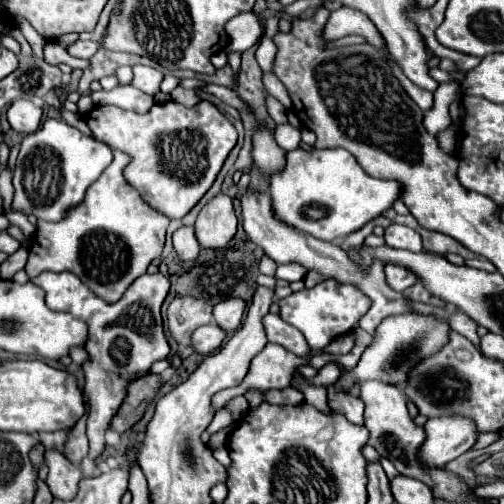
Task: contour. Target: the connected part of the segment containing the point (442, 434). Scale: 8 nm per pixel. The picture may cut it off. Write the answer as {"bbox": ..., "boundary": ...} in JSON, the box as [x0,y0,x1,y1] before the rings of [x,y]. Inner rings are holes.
{"bbox":[420,416,478,468],"boundary":[[[440,416],[426,422],[426,442],[420,448],[420,460],[426,466],[444,468],[450,460],[468,452],[478,440],[474,420],[466,416]]]}

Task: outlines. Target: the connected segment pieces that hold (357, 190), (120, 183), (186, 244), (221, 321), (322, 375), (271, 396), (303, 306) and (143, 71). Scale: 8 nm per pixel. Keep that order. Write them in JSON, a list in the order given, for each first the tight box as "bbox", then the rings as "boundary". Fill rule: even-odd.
[{"bbox":[270,148,400,242],"boundary":[[[344,148],[286,152],[286,166],[270,176],[272,208],[284,224],[294,224],[306,234],[326,242],[336,242],[392,208],[400,194],[400,184],[366,174],[356,158]]]},{"bbox":[26,148,170,302],"boundary":[[[112,148],[112,154],[114,154],[112,164],[102,172],[100,180],[96,180],[88,188],[82,204],[72,208],[66,214],[66,218],[60,222],[38,220],[38,232],[32,240],[30,258],[26,264],[26,272],[30,278],[38,276],[44,270],[52,270],[52,272],[68,270],[68,272],[76,274],[96,296],[104,298],[106,302],[116,302],[122,296],[122,292],[138,276],[142,276],[146,272],[150,262],[160,256],[162,246],[164,246],[164,238],[166,238],[166,228],[168,228],[170,220],[162,212],[158,212],[156,208],[150,208],[146,204],[146,200],[142,200],[142,196],[126,182],[124,168],[130,164],[130,156],[116,150],[116,148]]]},{"bbox":[174,226,200,260],"boundary":[[[180,226],[174,234],[174,250],[178,252],[178,256],[182,260],[196,260],[198,252],[200,252],[200,244],[196,240],[194,234],[194,226]]]},{"bbox":[214,298,246,332],"boundary":[[[238,298],[222,300],[214,306],[214,322],[226,332],[234,332],[242,324],[244,308],[246,308],[244,300],[238,300]]]},{"bbox":[308,362,342,386],"boundary":[[[330,362],[330,364],[326,364],[326,366],[318,372],[316,378],[308,378],[308,382],[316,384],[316,386],[332,386],[332,384],[340,378],[340,374],[342,374],[340,366],[338,366],[336,362]]]},{"bbox":[262,388,304,404],"boundary":[[[282,388],[282,390],[270,390],[270,392],[262,392],[264,402],[268,404],[300,404],[304,400],[304,396],[296,390],[296,388]]]},{"bbox":[280,280,370,352],"boundary":[[[324,280],[314,288],[304,288],[280,300],[280,316],[296,326],[314,352],[322,352],[330,340],[352,330],[358,320],[368,312],[370,298],[354,284],[338,284],[338,280]]]},{"bbox":[130,66,162,94],"boundary":[[[134,66],[132,72],[134,72],[134,78],[132,78],[130,86],[138,88],[146,94],[158,92],[158,86],[162,82],[162,72],[154,70],[154,68],[148,68],[148,66]]]}]

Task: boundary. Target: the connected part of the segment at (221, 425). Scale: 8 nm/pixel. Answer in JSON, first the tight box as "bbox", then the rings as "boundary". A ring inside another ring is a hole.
{"bbox":[208,408,234,434],"boundary":[[[220,408],[220,410],[216,412],[216,416],[214,416],[212,424],[208,426],[208,432],[210,432],[210,434],[214,434],[214,432],[220,432],[220,430],[228,428],[232,422],[234,422],[234,418],[232,418],[232,412],[230,412],[230,410],[226,410],[226,408]]]}

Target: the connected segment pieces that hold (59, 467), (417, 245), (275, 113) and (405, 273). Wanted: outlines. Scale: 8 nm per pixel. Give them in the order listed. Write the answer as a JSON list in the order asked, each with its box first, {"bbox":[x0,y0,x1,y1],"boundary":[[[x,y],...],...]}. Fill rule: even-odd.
[{"bbox":[46,450,82,500],"boundary":[[[46,450],[46,462],[50,468],[46,484],[50,486],[54,498],[72,500],[78,492],[78,482],[82,480],[82,472],[74,464],[70,464],[58,450]]]},{"bbox":[384,224,422,252],"boundary":[[[390,224],[384,234],[384,242],[390,248],[400,248],[400,250],[410,250],[410,252],[422,252],[422,238],[416,230],[400,224]]]},{"bbox":[266,96,288,124],"boundary":[[[266,96],[266,110],[268,110],[270,118],[272,118],[276,124],[288,122],[288,120],[286,120],[286,108],[284,108],[274,96]]]},{"bbox":[386,264,418,292],"boundary":[[[386,264],[386,282],[392,290],[404,292],[408,286],[418,282],[418,276],[414,276],[408,268],[402,268],[396,264]]]}]

